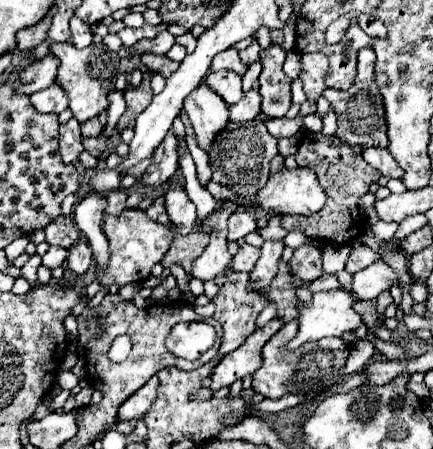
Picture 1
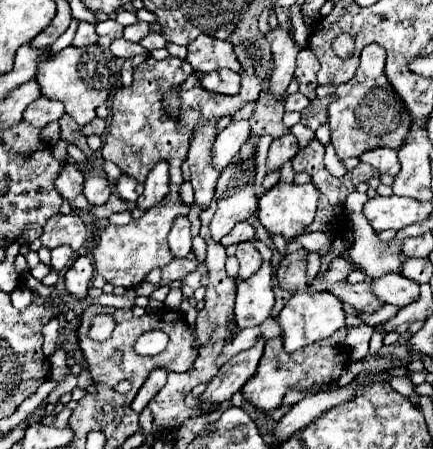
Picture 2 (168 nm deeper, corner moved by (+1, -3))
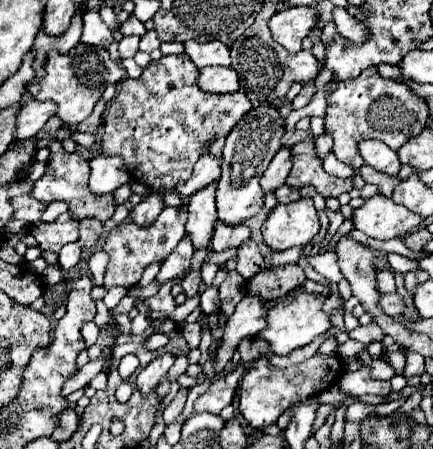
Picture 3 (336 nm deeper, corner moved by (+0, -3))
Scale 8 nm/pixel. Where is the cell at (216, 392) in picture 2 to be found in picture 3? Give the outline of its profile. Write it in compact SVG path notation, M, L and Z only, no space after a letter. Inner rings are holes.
M239 365L235 371L231 371L225 379L213 381L213 385L195 401L193 415L203 413L203 411L221 413L233 401L233 395L237 391L241 377L243 377L243 365Z

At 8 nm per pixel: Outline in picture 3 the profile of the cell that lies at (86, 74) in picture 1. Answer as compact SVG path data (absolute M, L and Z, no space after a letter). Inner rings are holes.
M77 45L67 55L49 51L43 81L31 81L31 85L27 85L27 91L37 101L53 101L57 105L57 117L69 125L77 125L89 117L105 87L111 83L119 83L121 77L123 69L111 61L109 51L91 45Z

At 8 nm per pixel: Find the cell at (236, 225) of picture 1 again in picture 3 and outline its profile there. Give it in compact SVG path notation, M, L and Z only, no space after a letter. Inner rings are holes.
M217 223L213 239L211 239L211 249L213 251L225 251L229 247L239 247L249 237L251 237L251 231L245 225L227 227L225 223Z

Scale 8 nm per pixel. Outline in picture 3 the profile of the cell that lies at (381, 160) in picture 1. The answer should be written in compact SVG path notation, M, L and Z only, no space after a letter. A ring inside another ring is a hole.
M377 139L373 141L361 141L359 143L359 153L363 157L363 161L381 171L381 173L387 173L387 175L397 175L399 169L401 169L401 163L395 155L393 149L389 149L385 143L379 143Z

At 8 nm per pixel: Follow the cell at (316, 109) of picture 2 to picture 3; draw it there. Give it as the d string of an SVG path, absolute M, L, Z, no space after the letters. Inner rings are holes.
M323 133L319 137L315 137L315 147L317 147L317 153L319 153L319 159L325 159L331 149L333 149L333 139L329 133Z

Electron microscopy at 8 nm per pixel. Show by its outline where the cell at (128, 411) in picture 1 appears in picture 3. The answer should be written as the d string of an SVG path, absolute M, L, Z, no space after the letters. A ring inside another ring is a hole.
M159 355L157 359L153 359L139 375L137 375L137 385L141 389L141 393L151 393L155 391L155 387L159 385L161 377L169 371L169 367L175 363L175 355Z

